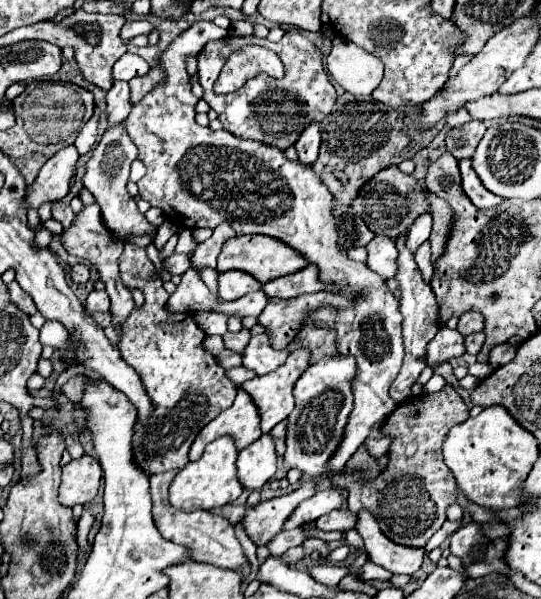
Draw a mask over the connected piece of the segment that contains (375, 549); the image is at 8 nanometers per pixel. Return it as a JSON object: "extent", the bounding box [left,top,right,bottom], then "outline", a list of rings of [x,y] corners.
{"extent":[357,511,425,575],"outline":[[[359,511],[357,531],[365,541],[369,559],[373,559],[375,565],[389,569],[391,573],[407,573],[407,575],[413,575],[421,567],[425,549],[393,543],[389,537],[381,533],[377,521],[369,511]]]}

